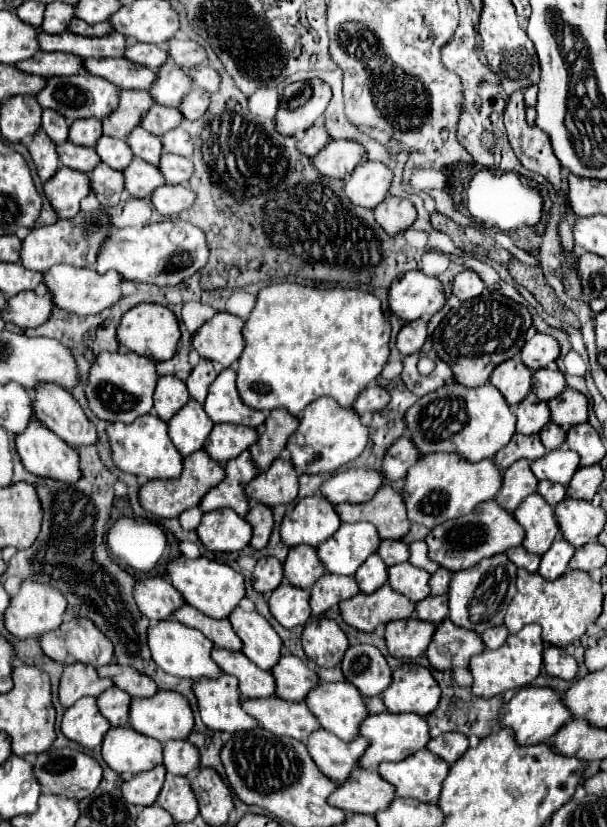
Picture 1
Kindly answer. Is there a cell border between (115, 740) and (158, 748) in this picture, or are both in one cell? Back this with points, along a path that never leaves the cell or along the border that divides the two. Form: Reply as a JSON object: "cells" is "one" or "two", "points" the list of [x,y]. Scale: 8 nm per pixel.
{"cells":"one","points":[[142,754]]}

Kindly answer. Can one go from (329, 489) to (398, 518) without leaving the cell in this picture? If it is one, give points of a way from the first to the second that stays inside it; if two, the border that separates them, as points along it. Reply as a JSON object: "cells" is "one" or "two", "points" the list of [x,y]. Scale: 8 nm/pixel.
{"cells":"two","points":[[335,506],[343,504],[343,502],[348,502],[349,504],[360,504],[364,501],[369,501],[383,487],[383,484]]}

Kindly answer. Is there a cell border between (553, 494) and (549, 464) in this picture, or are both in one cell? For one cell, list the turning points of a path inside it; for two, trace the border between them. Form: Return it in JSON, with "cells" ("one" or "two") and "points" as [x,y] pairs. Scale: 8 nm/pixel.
{"cells":"two","points":[[539,480],[553,481],[553,484],[562,484],[566,486]]}

